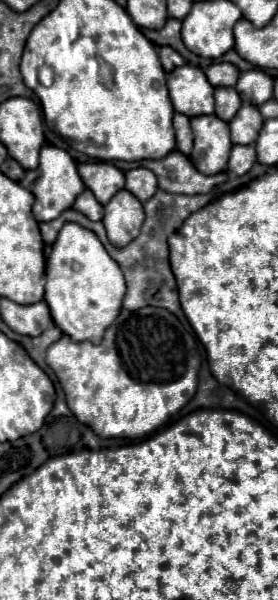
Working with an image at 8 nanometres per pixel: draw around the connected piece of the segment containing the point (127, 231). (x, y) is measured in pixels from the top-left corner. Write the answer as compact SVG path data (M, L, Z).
M122 189L106 203L102 223L106 227L112 245L124 247L140 233L140 227L144 223L142 203L130 191Z

